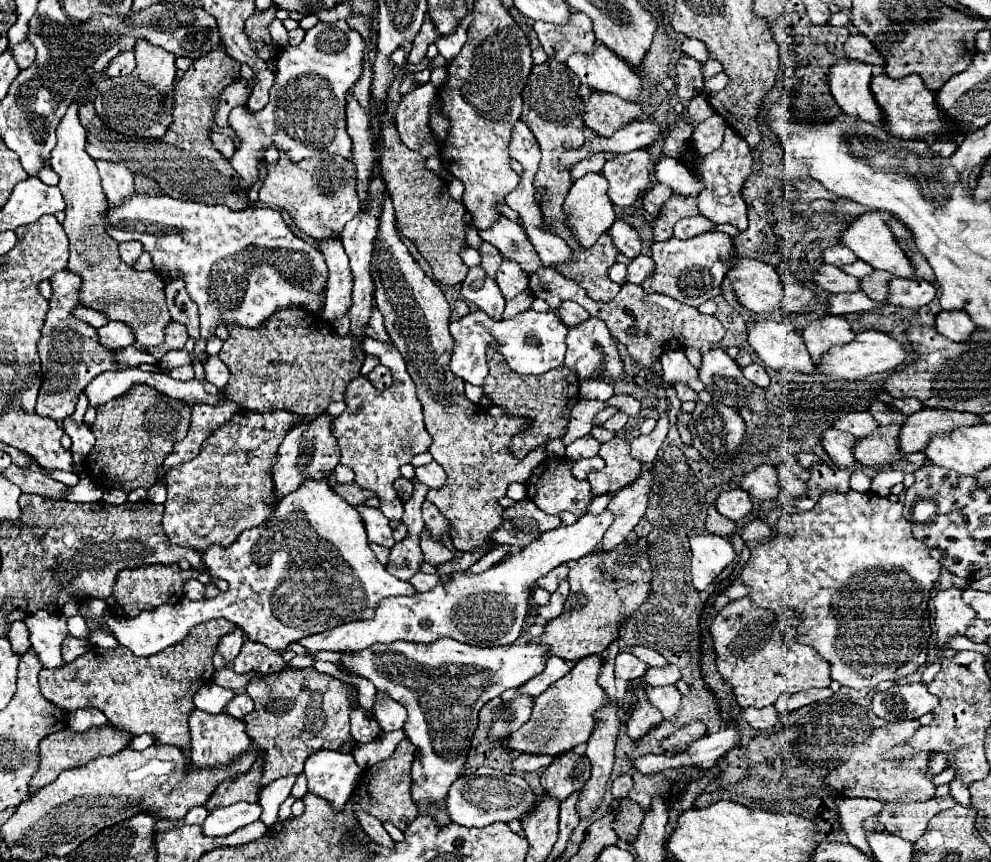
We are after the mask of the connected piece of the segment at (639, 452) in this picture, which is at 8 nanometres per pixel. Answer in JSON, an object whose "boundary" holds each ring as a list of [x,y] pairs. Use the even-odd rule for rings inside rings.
{"boundary":[[[665,398],[659,399],[656,407],[659,412],[659,419],[657,419],[657,427],[653,429],[653,433],[641,435],[641,437],[631,441],[631,455],[635,459],[639,459],[643,465],[655,461],[657,451],[667,437],[667,427],[669,427],[669,419],[667,419],[666,413],[667,400]]]}

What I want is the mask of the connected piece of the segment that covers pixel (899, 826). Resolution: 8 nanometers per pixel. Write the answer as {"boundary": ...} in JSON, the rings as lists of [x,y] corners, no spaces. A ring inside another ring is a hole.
{"boundary":[[[933,797],[921,803],[897,803],[897,805],[883,805],[879,823],[887,829],[887,833],[899,835],[905,841],[915,843],[923,831],[927,829],[927,821],[955,805],[953,797]]]}

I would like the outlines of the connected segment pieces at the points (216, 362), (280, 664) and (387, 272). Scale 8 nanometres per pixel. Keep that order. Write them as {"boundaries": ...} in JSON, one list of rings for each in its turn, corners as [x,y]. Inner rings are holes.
{"boundaries":[[[[209,357],[203,363],[203,369],[205,369],[205,379],[209,383],[213,383],[219,389],[223,389],[227,385],[227,381],[229,381],[229,369],[227,369],[227,365],[219,357]]],[[[245,641],[241,653],[233,661],[233,671],[239,675],[251,673],[251,671],[257,671],[261,675],[269,675],[269,673],[277,673],[277,671],[285,671],[285,669],[289,669],[289,665],[281,657],[279,651],[267,649],[259,643],[253,643],[253,641]]],[[[387,191],[383,195],[383,203],[381,203],[379,235],[375,237],[373,245],[375,247],[373,247],[373,259],[371,259],[371,275],[375,281],[375,293],[373,293],[375,305],[383,315],[387,335],[391,337],[393,345],[401,351],[401,355],[407,363],[407,371],[409,371],[413,383],[417,385],[417,397],[423,403],[423,413],[425,413],[425,429],[429,431],[429,435],[433,439],[433,443],[429,445],[429,453],[433,455],[435,461],[439,461],[439,465],[447,473],[445,485],[441,489],[435,489],[435,491],[431,489],[427,493],[427,499],[435,507],[439,507],[443,517],[451,523],[451,541],[453,541],[455,549],[471,551],[471,549],[477,549],[479,545],[493,545],[489,539],[489,533],[493,533],[495,527],[499,527],[501,513],[503,513],[503,507],[499,505],[497,499],[505,495],[509,483],[529,479],[529,475],[535,471],[535,467],[545,459],[545,447],[541,447],[539,451],[531,451],[523,461],[515,461],[515,457],[509,451],[509,441],[515,433],[519,433],[527,427],[527,419],[505,417],[505,415],[491,417],[491,415],[487,415],[487,411],[483,407],[473,405],[465,397],[465,393],[463,393],[465,381],[459,381],[459,377],[455,377],[449,369],[449,359],[451,359],[451,353],[449,353],[451,351],[449,315],[451,315],[451,307],[449,307],[441,287],[423,273],[423,269],[417,265],[417,261],[407,251],[405,243],[399,239],[397,229],[395,229],[393,205],[389,201]]]]}

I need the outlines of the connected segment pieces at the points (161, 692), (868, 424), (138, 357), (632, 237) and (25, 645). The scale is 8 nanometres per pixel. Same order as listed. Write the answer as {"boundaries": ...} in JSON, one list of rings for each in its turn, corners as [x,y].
{"boundaries":[[[[211,619],[191,627],[189,635],[157,655],[137,657],[127,647],[93,649],[75,659],[71,665],[59,669],[43,669],[39,675],[41,693],[53,705],[75,711],[83,707],[101,709],[109,723],[141,735],[143,731],[155,737],[155,743],[177,745],[189,753],[189,725],[187,717],[193,705],[193,695],[201,689],[205,679],[213,679],[213,649],[217,641],[233,631],[235,625],[227,619]]],[[[853,411],[853,413],[847,413],[847,415],[839,415],[833,421],[833,427],[841,429],[841,431],[847,431],[847,433],[851,433],[855,437],[867,437],[879,425],[867,411]]],[[[129,345],[129,347],[123,347],[123,349],[115,355],[115,361],[117,361],[119,369],[129,369],[129,367],[139,367],[139,365],[143,365],[143,363],[153,365],[157,359],[153,359],[147,351],[137,349],[135,345]]],[[[615,221],[613,227],[609,229],[609,237],[613,239],[619,253],[625,255],[627,259],[635,259],[641,253],[641,239],[637,231],[625,221]]],[[[13,621],[9,625],[9,633],[7,633],[9,641],[11,641],[11,647],[17,655],[23,655],[31,645],[29,645],[29,633],[27,633],[27,627],[23,621]]]]}

